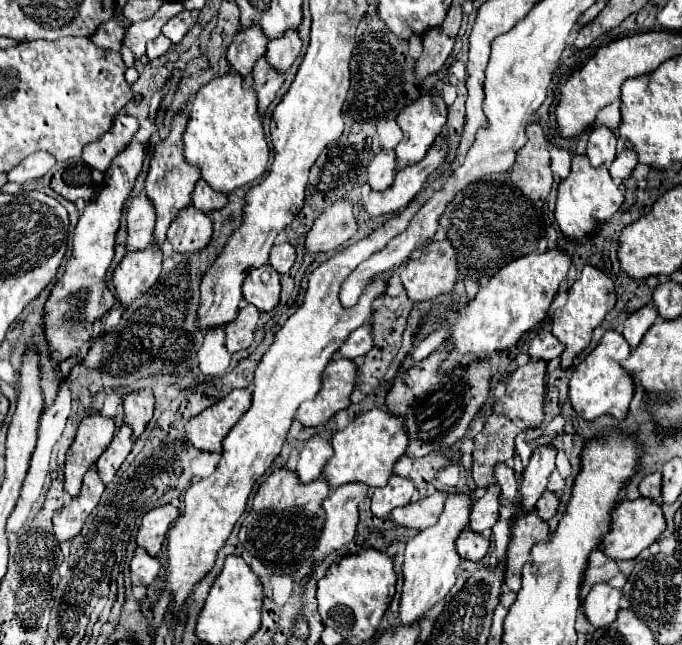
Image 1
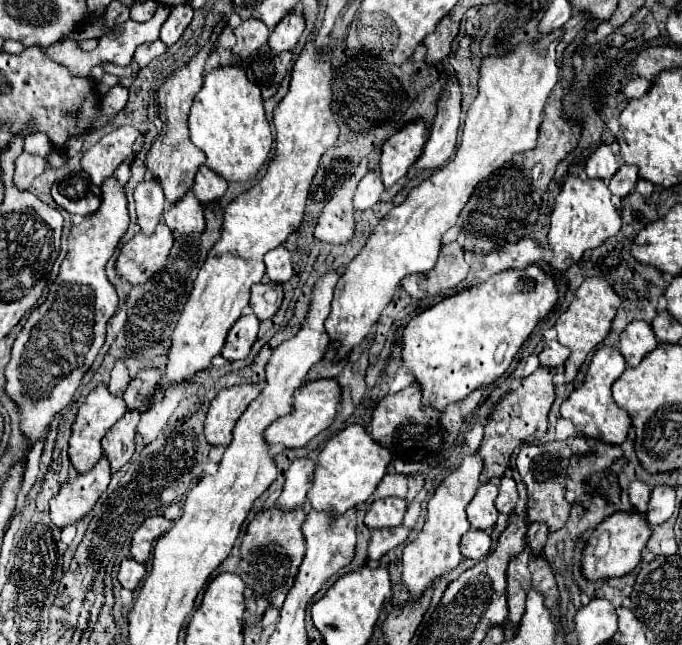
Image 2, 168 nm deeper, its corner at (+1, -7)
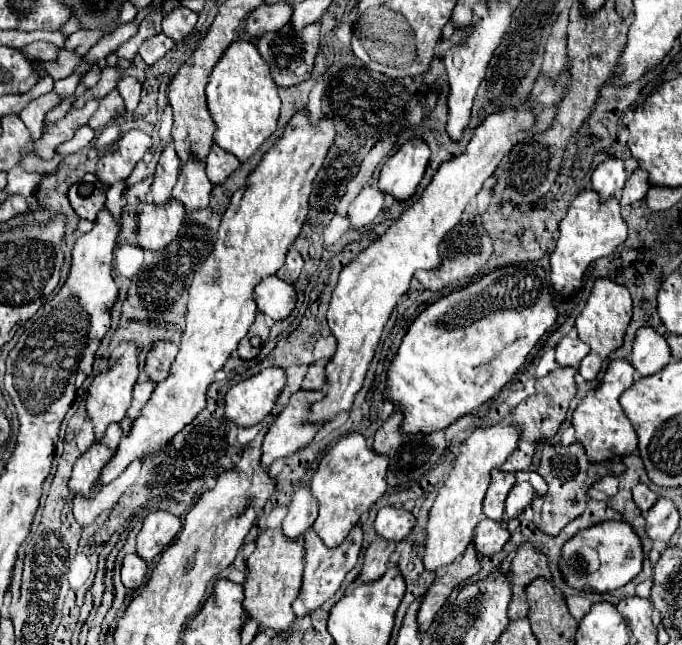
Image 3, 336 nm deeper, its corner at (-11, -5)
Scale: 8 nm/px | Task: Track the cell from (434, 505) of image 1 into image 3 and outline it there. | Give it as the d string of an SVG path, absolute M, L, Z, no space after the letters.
M376 539L370 543L370 547L366 549L366 555L364 555L364 565L362 565L362 581L374 581L374 579L380 579L386 571L386 563L388 563L388 557L394 553L396 549L396 543L388 543L386 539Z

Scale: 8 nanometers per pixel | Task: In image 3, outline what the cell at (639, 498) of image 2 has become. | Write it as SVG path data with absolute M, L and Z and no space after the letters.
M642 483L632 489L632 495L634 495L634 501L642 513L646 513L658 499L658 495L654 491L650 491L648 485L642 485Z

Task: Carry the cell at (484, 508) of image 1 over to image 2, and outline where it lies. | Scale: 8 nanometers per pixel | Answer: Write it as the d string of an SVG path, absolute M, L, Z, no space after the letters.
M484 483L480 485L478 493L474 495L474 499L468 503L468 521L472 525L472 529L478 531L488 531L494 527L498 511L494 507L494 499L498 495L498 487L494 483Z

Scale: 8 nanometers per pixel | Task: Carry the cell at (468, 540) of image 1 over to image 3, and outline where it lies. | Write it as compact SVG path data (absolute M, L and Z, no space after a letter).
M482 519L474 531L474 547L480 555L498 553L508 539L510 539L508 529L492 519Z

